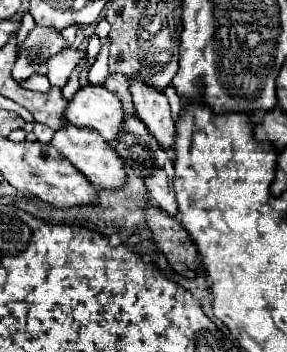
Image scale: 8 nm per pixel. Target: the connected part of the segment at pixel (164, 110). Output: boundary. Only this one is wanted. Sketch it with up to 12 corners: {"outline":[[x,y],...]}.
{"outline":[[136,77],[128,85],[138,117],[172,147],[166,95]]}

